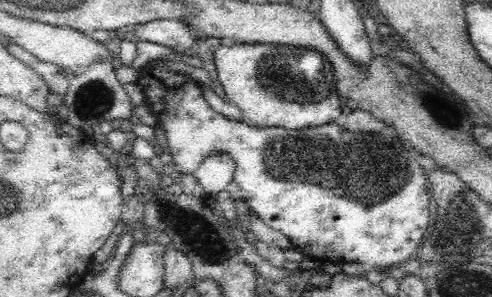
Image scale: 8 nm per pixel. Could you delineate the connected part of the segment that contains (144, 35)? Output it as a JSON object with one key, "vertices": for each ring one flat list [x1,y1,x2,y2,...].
{"vertices":[[176,19,152,20,135,25,134,32,140,41,163,44,177,52,188,53,192,44,198,40,190,33,189,27,184,21]]}

